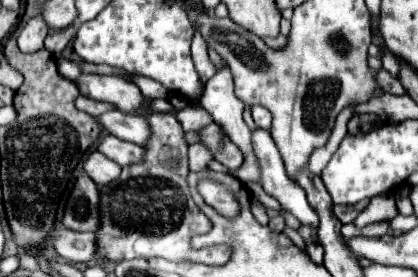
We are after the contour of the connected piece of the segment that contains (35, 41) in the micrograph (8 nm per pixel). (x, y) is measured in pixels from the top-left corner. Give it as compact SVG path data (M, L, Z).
M40 16L30 18L30 20L26 22L26 26L22 28L20 36L18 36L18 46L20 46L20 50L22 50L22 52L36 52L36 50L40 50L40 48L44 46L42 42L44 42L46 34L48 34L46 22L44 22Z

